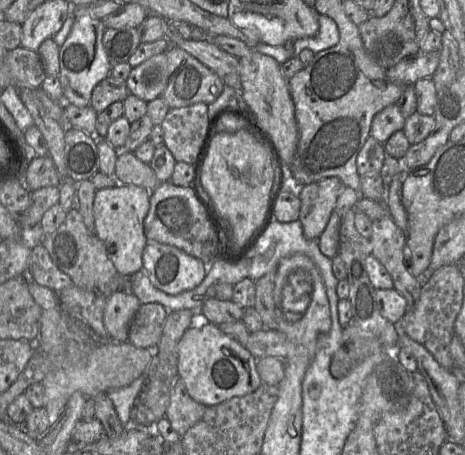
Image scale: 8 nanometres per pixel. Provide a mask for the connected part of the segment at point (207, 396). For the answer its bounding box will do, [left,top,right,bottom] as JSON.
[178,318,262,406]

